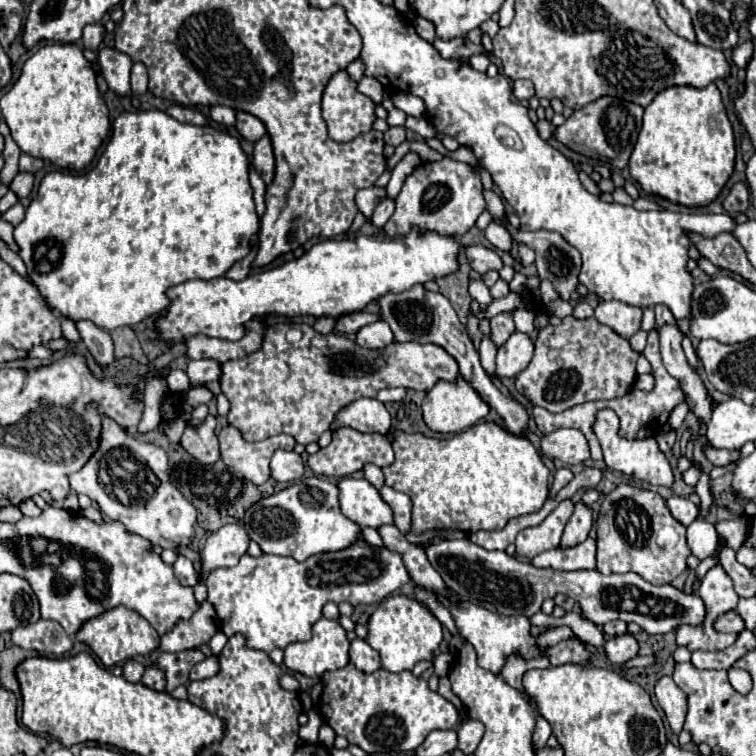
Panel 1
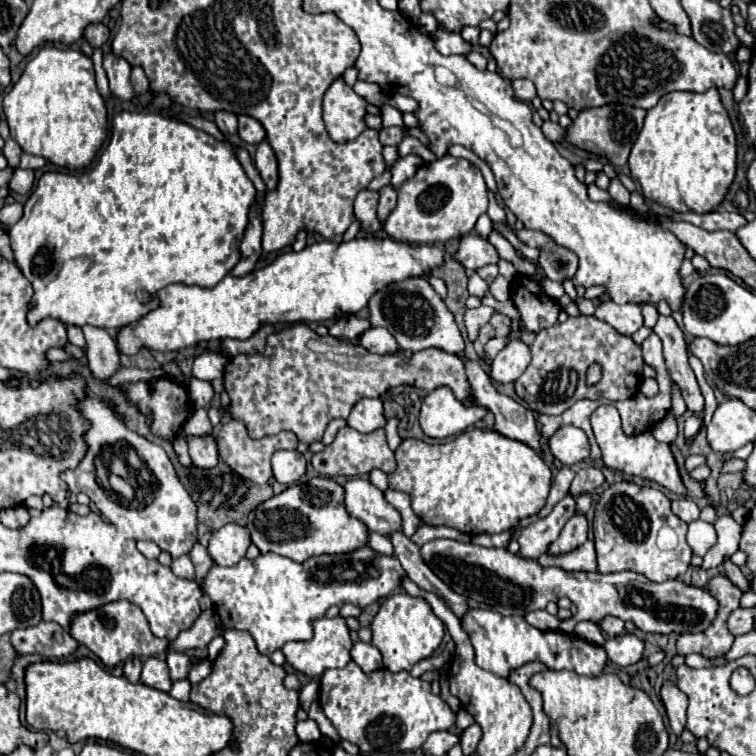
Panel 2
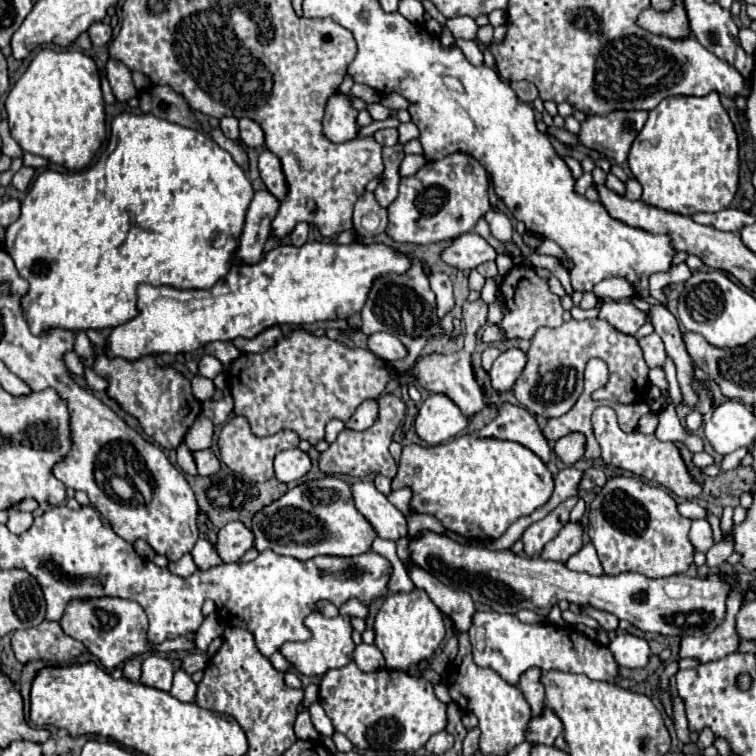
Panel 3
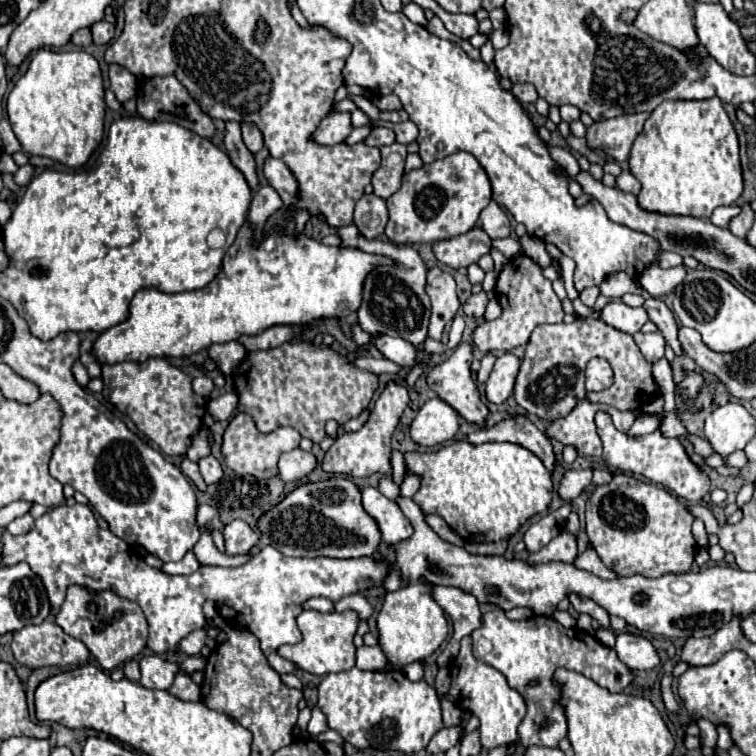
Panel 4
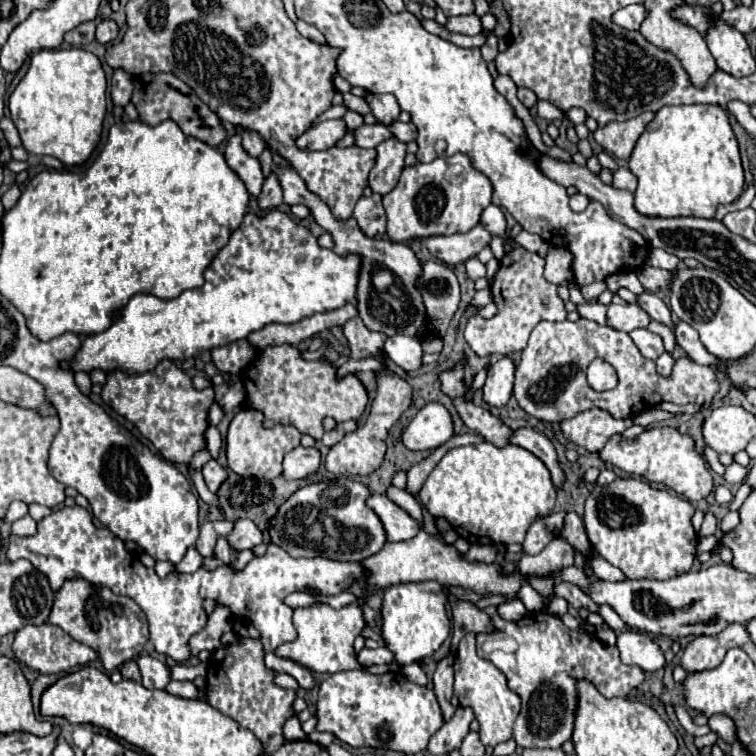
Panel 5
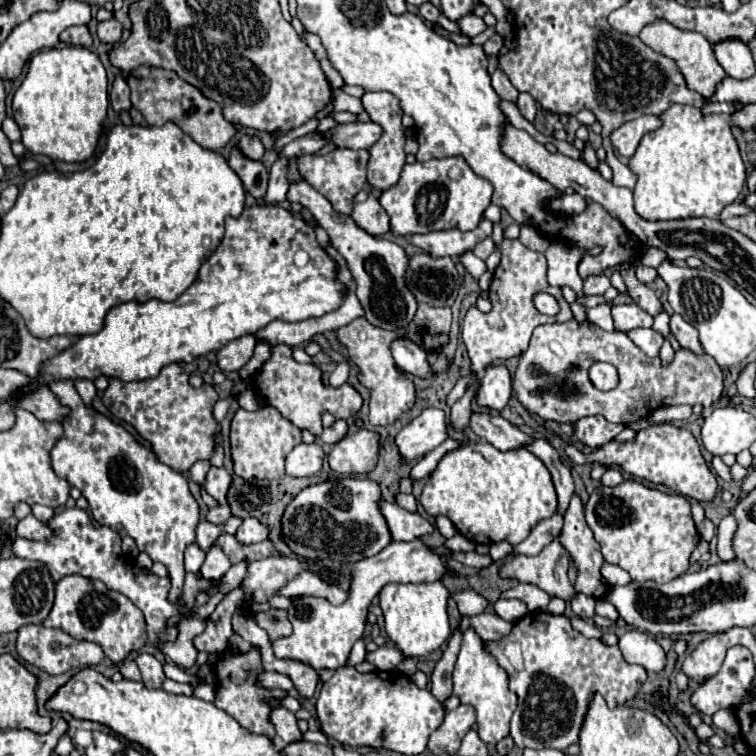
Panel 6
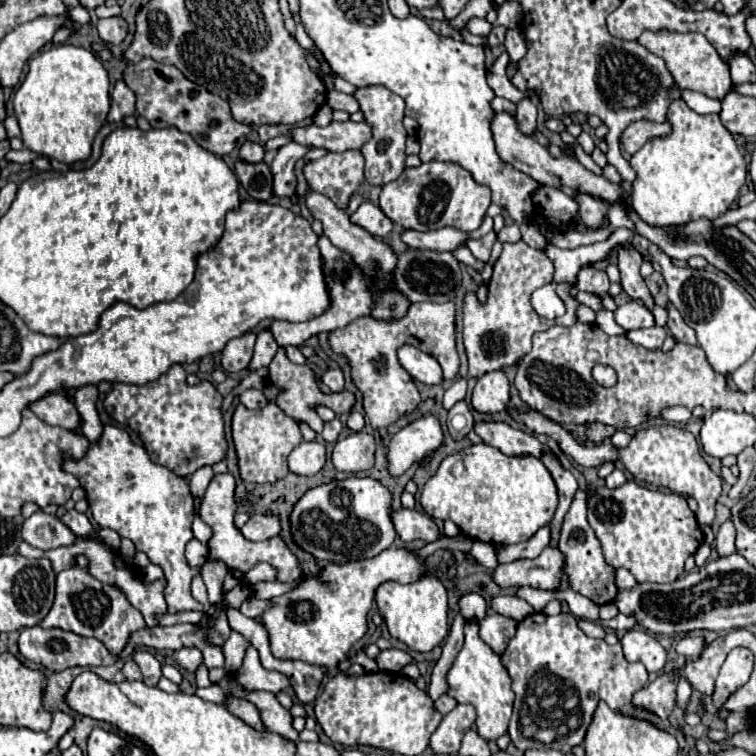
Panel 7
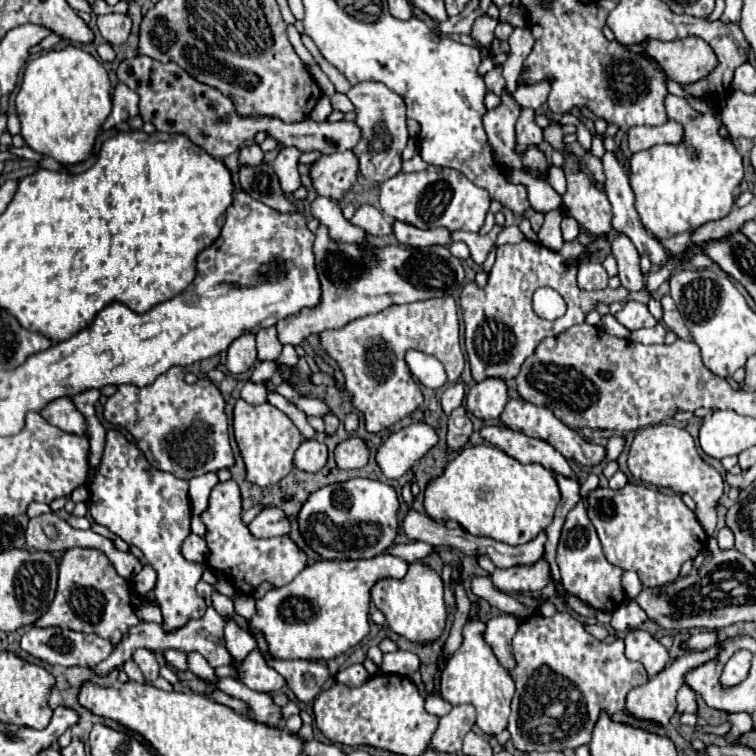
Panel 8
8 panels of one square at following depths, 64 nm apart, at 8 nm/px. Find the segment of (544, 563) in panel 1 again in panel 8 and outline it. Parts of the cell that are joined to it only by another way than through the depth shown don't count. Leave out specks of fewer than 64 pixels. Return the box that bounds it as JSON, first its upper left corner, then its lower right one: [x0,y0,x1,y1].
[622,570,642,598]

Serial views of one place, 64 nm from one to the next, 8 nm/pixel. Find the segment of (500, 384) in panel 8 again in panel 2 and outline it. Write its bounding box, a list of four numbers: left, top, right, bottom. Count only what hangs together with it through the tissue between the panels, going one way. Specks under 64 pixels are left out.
[490,340,530,384]

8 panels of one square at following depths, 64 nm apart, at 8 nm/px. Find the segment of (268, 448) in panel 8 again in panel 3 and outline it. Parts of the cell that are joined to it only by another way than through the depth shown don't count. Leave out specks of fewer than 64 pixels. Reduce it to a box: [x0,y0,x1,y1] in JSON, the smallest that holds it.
[218,416,298,482]

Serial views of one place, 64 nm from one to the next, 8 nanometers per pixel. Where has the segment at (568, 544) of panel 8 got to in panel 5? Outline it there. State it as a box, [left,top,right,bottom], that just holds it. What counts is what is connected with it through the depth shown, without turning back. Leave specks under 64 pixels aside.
[562,512,594,558]

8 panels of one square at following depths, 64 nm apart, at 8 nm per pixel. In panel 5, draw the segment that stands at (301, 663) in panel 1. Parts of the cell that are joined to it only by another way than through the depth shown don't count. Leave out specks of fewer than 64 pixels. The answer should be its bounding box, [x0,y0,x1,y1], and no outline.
[276,598,400,674]

